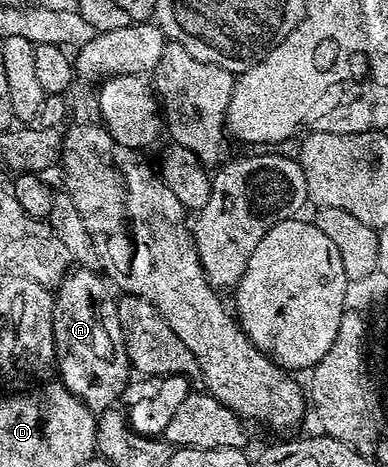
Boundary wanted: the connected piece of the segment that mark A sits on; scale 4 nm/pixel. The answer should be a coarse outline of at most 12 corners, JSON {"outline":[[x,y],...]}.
{"outline":[[74,269],[53,296],[57,378],[91,411],[132,379],[111,284]]}

